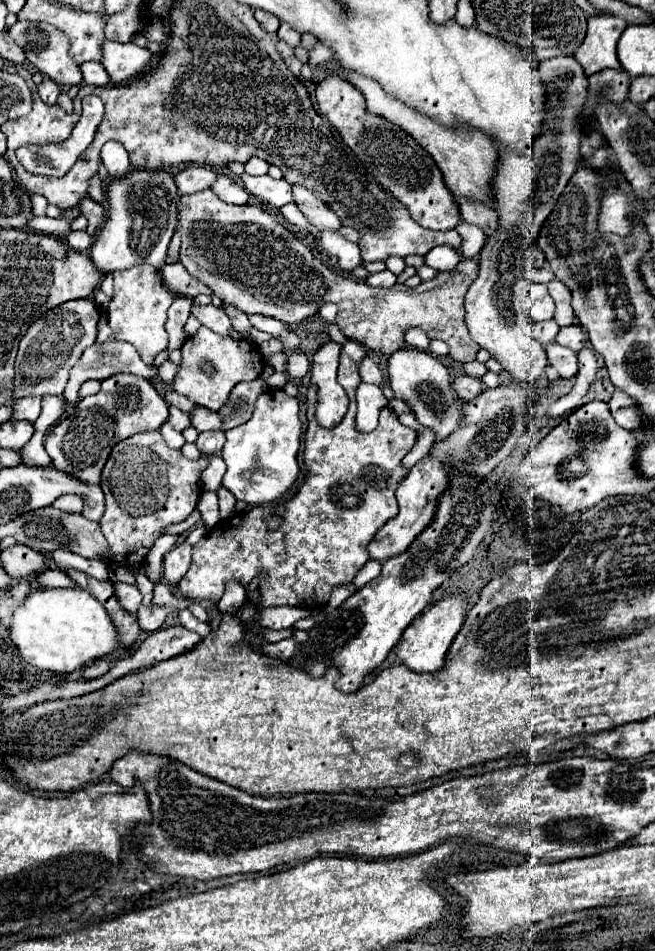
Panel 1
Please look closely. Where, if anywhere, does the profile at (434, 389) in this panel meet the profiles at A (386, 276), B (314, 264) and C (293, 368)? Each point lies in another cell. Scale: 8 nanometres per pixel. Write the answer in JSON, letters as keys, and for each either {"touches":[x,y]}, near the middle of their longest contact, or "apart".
{"A":"apart","B":{"touches":[396,350]},"C":"apart"}

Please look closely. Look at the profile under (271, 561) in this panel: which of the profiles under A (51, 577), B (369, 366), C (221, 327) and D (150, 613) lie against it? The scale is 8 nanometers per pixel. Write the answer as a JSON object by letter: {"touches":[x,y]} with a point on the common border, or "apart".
{"A":"apart","B":{"touches":[359,367]},"C":"apart","D":"apart"}

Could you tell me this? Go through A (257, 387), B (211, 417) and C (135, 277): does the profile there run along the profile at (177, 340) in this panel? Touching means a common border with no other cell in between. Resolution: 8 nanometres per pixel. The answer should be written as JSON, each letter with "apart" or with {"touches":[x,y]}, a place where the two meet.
{"A":"apart","B":"apart","C":{"touches":[165,324]}}

